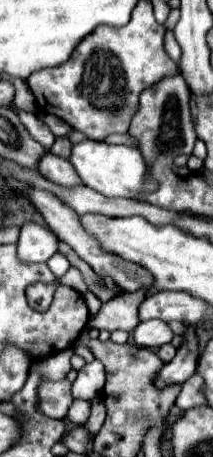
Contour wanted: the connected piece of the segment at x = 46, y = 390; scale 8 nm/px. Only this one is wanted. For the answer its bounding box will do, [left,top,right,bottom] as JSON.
[37,378,73,418]

